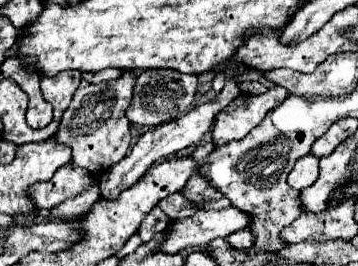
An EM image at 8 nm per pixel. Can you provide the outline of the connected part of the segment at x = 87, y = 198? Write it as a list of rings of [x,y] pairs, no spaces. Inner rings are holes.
[[[95,177],[95,185],[91,185],[91,189],[79,193],[79,197],[73,197],[71,201],[65,201],[61,205],[57,205],[55,209],[51,209],[49,213],[55,217],[67,217],[73,219],[81,213],[87,213],[91,209],[91,205],[99,199],[99,179]]]

